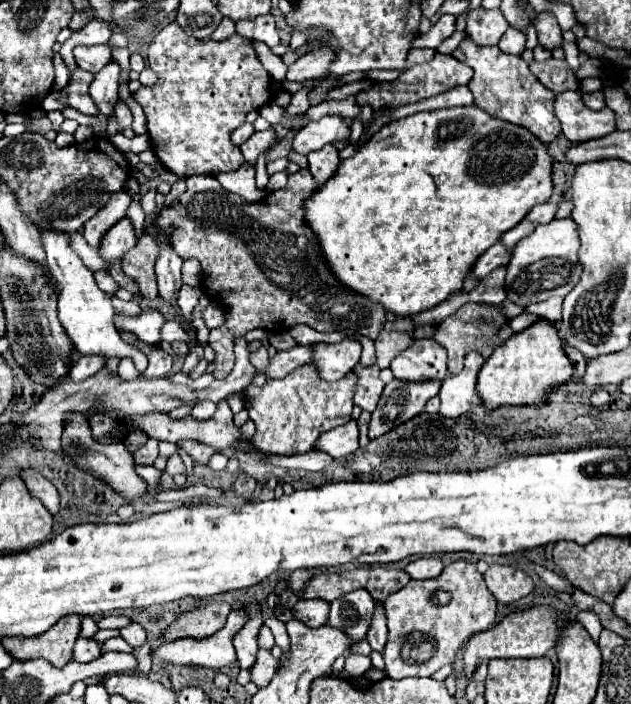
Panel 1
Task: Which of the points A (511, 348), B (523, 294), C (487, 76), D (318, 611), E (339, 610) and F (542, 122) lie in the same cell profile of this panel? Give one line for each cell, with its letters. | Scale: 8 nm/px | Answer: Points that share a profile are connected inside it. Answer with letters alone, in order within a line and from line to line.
A
B
C F
D
E

